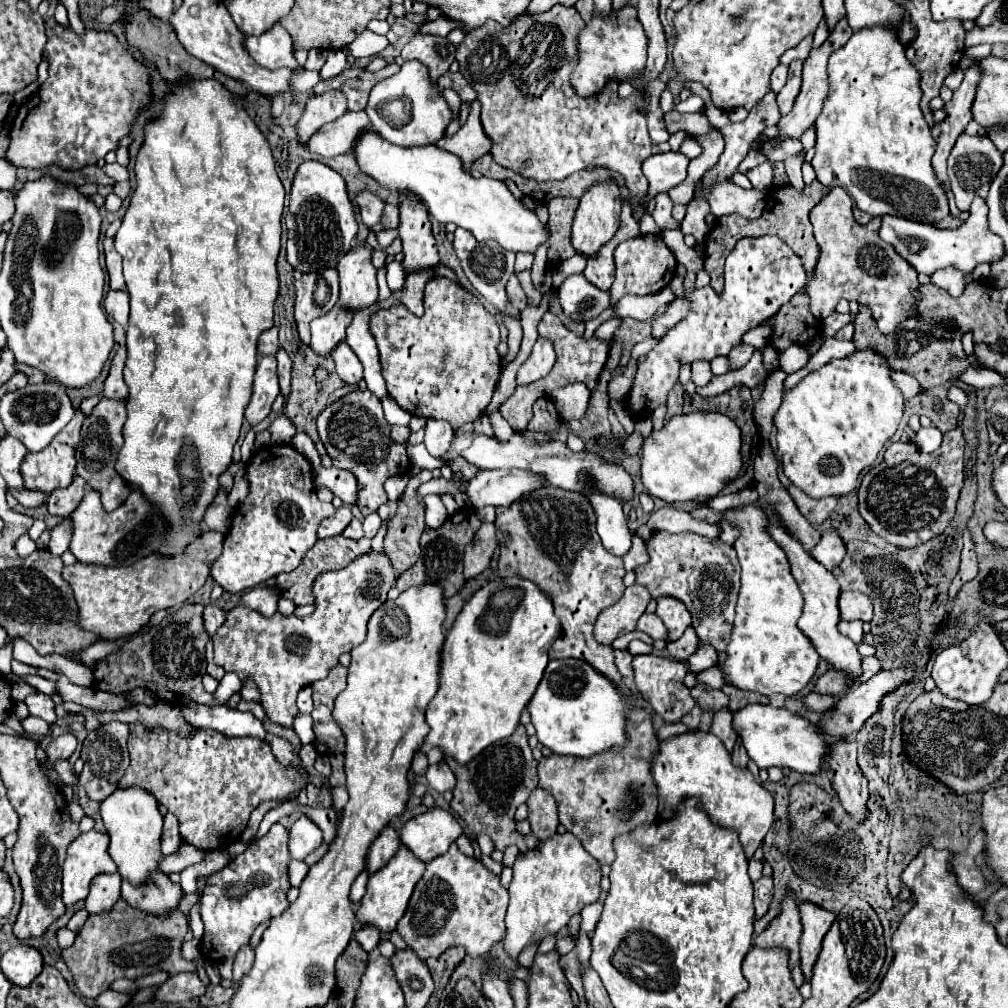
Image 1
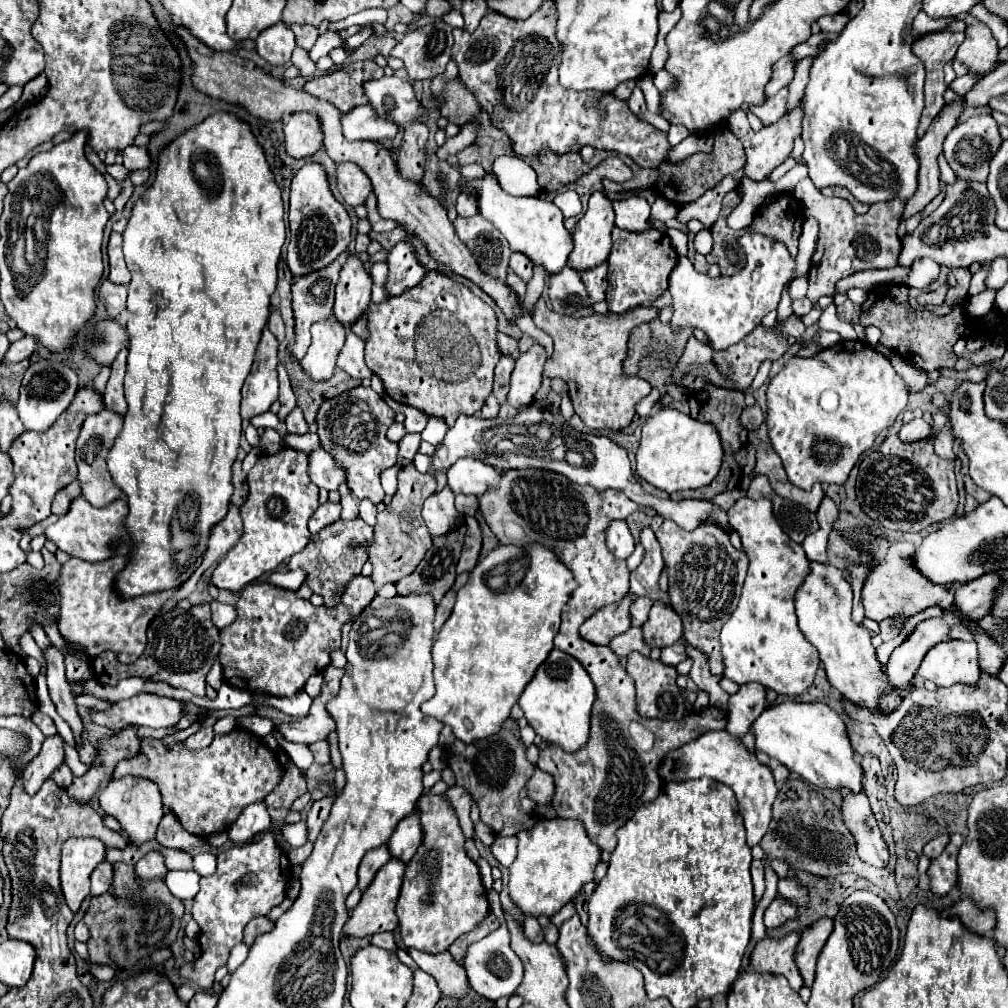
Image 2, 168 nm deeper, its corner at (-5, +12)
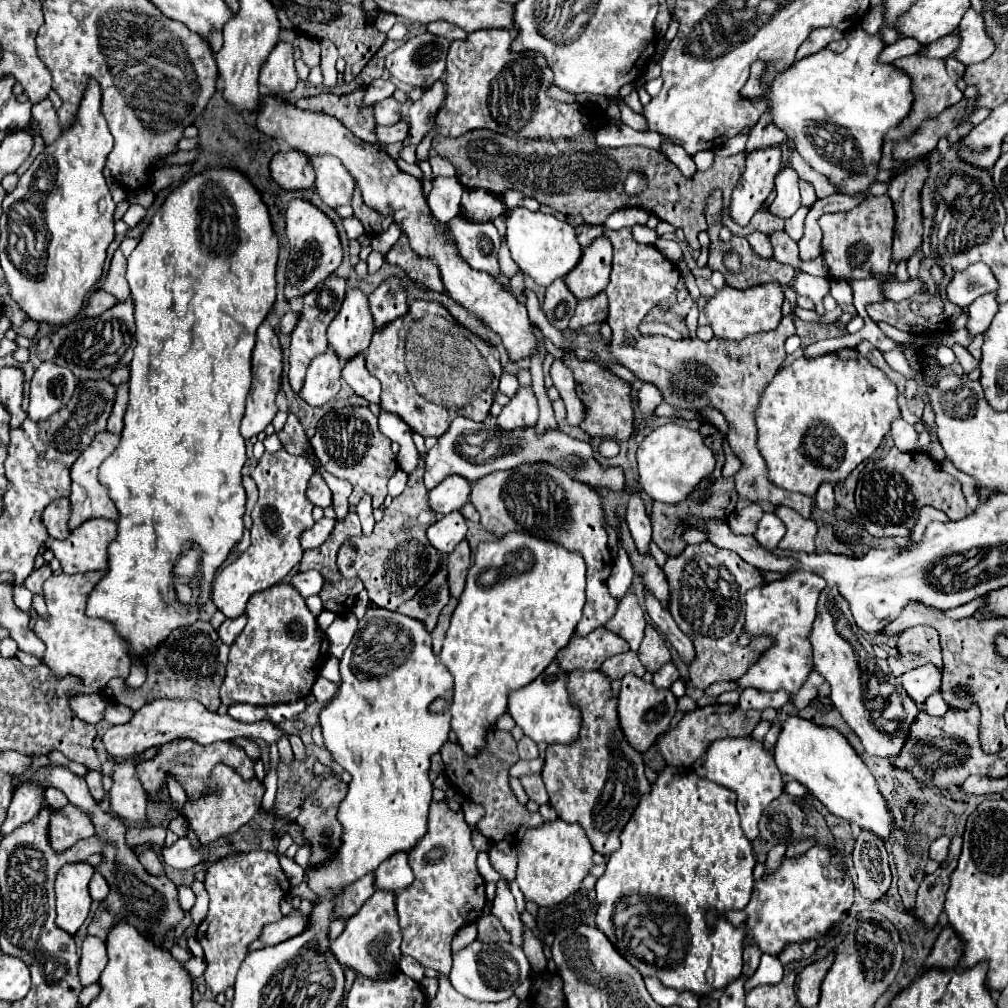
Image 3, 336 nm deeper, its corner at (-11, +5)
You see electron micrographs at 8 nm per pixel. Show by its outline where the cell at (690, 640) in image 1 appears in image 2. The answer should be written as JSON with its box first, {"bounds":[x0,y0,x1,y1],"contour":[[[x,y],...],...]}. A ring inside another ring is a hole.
{"bounds":[661,640,687,666],"contour":[[[679,640],[677,644],[661,650],[661,662],[667,664],[667,666],[677,666],[677,664],[683,662],[685,658],[687,658],[687,656],[685,656],[685,646],[683,646],[681,640]]]}

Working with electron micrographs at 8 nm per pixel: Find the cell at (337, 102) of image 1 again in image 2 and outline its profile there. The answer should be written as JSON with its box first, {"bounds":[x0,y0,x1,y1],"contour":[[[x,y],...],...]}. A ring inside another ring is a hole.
{"bounds":[285,116,321,158],"contour":[[[287,116],[285,118],[285,152],[289,158],[309,158],[321,148],[321,128],[313,116]]]}

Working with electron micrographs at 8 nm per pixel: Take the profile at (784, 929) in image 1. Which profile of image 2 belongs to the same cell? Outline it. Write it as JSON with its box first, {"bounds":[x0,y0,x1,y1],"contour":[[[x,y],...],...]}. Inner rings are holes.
{"bounds":[751,932,803,992],"contour":[[[793,932],[781,940],[763,938],[753,954],[751,954],[751,968],[761,974],[781,974],[787,978],[791,990],[799,992],[803,986],[801,974],[795,966],[795,948],[799,944],[799,934]]]}

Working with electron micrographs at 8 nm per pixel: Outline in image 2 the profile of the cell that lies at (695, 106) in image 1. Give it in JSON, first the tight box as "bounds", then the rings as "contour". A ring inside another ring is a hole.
{"bounds":[655,70,675,92],"contour":[[[659,70],[659,72],[655,74],[655,86],[657,86],[657,90],[659,90],[659,92],[667,90],[667,88],[669,88],[669,86],[673,86],[673,84],[675,84],[675,80],[673,80],[673,76],[671,76],[669,72]]]}

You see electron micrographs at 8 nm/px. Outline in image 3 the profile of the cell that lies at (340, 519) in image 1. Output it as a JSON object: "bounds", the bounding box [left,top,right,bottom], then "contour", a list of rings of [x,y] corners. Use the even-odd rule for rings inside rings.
{"bounds":[301,517,337,549],"contour":[[[323,517],[323,519],[317,521],[311,529],[307,529],[307,531],[301,535],[301,545],[303,545],[303,549],[315,549],[315,547],[323,545],[323,543],[329,539],[331,531],[335,529],[335,523],[337,523],[337,519]]]}

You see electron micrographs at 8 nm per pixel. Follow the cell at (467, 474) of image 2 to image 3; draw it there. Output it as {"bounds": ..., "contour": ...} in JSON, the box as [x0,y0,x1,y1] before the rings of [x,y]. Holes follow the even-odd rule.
{"bounds":[429,475,471,515],"contour":[[[451,475],[429,491],[429,505],[433,511],[447,515],[453,509],[461,509],[471,495],[471,481],[461,475]]]}

